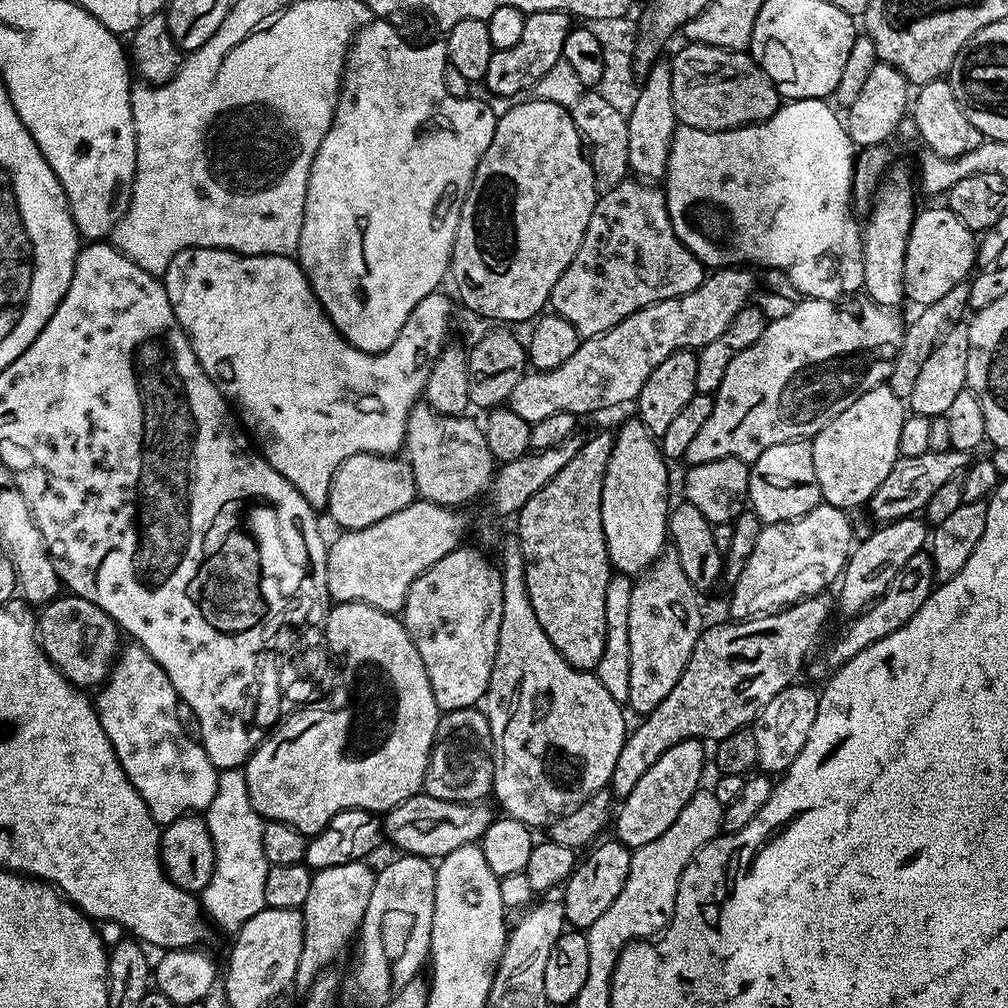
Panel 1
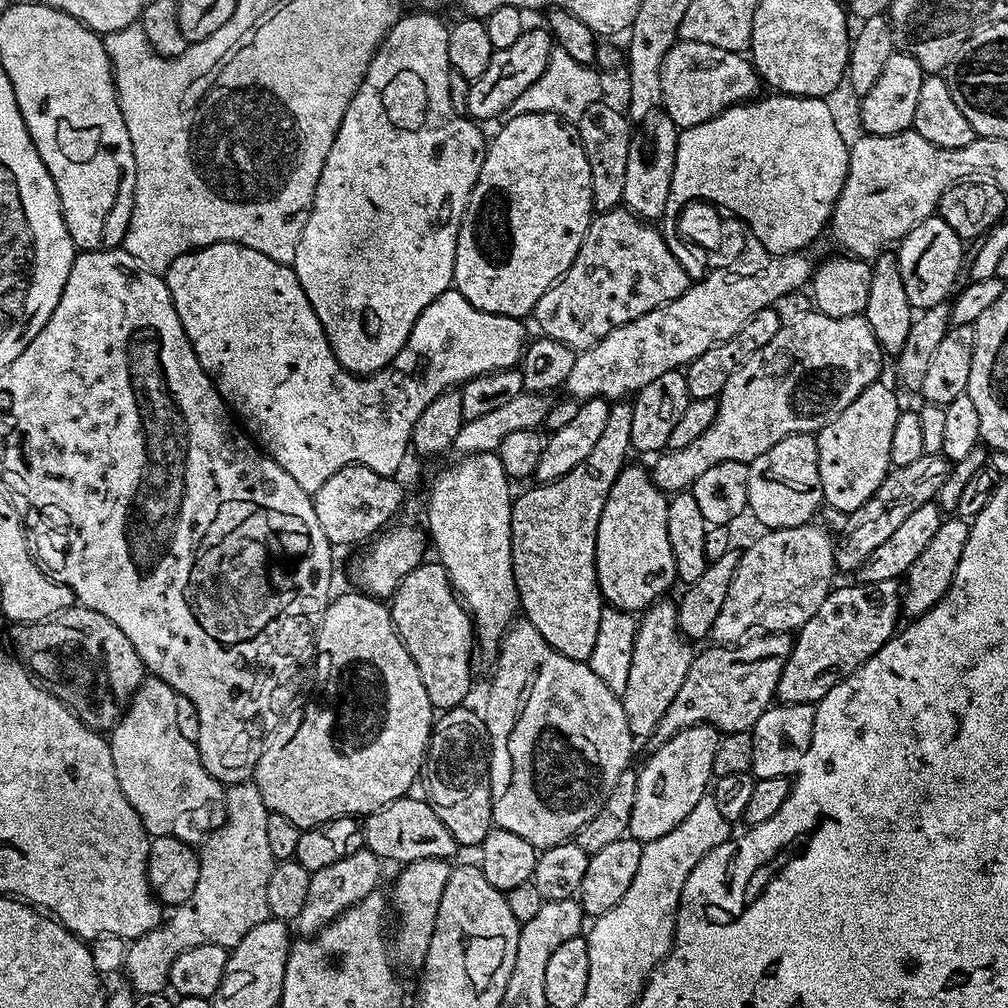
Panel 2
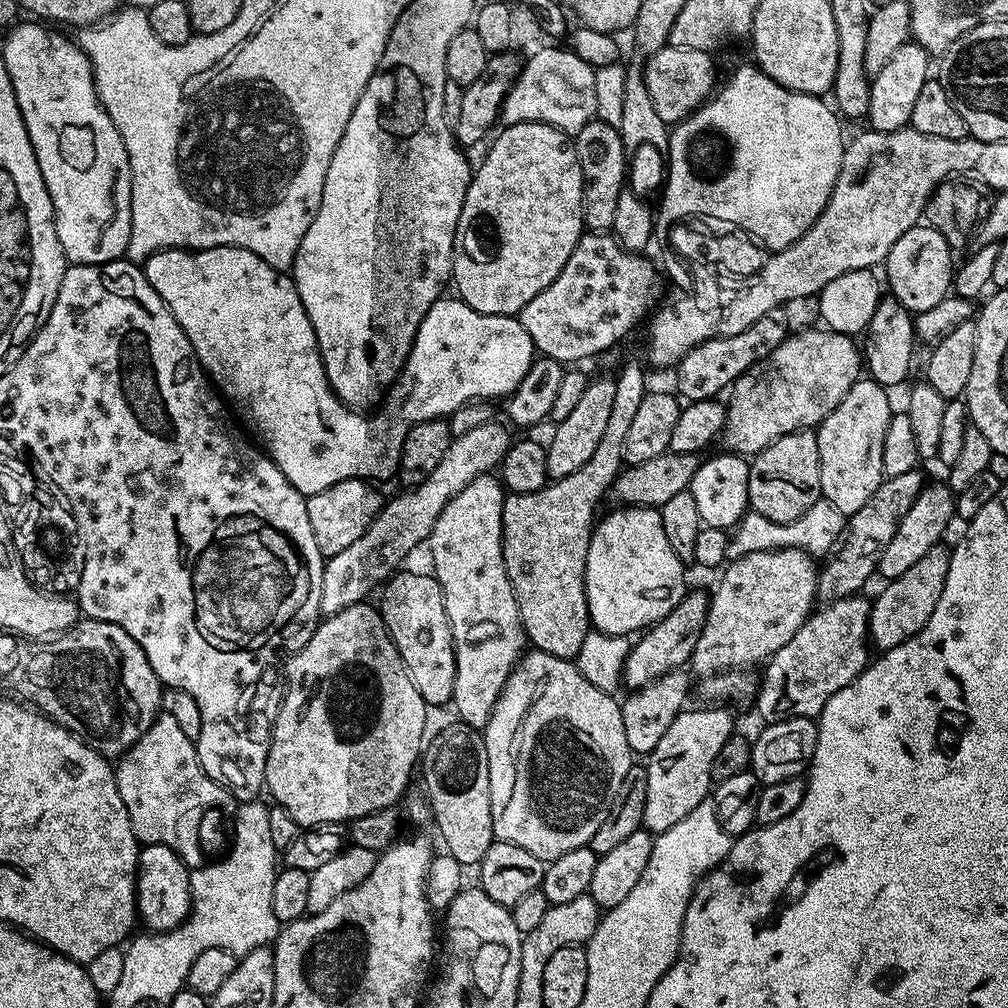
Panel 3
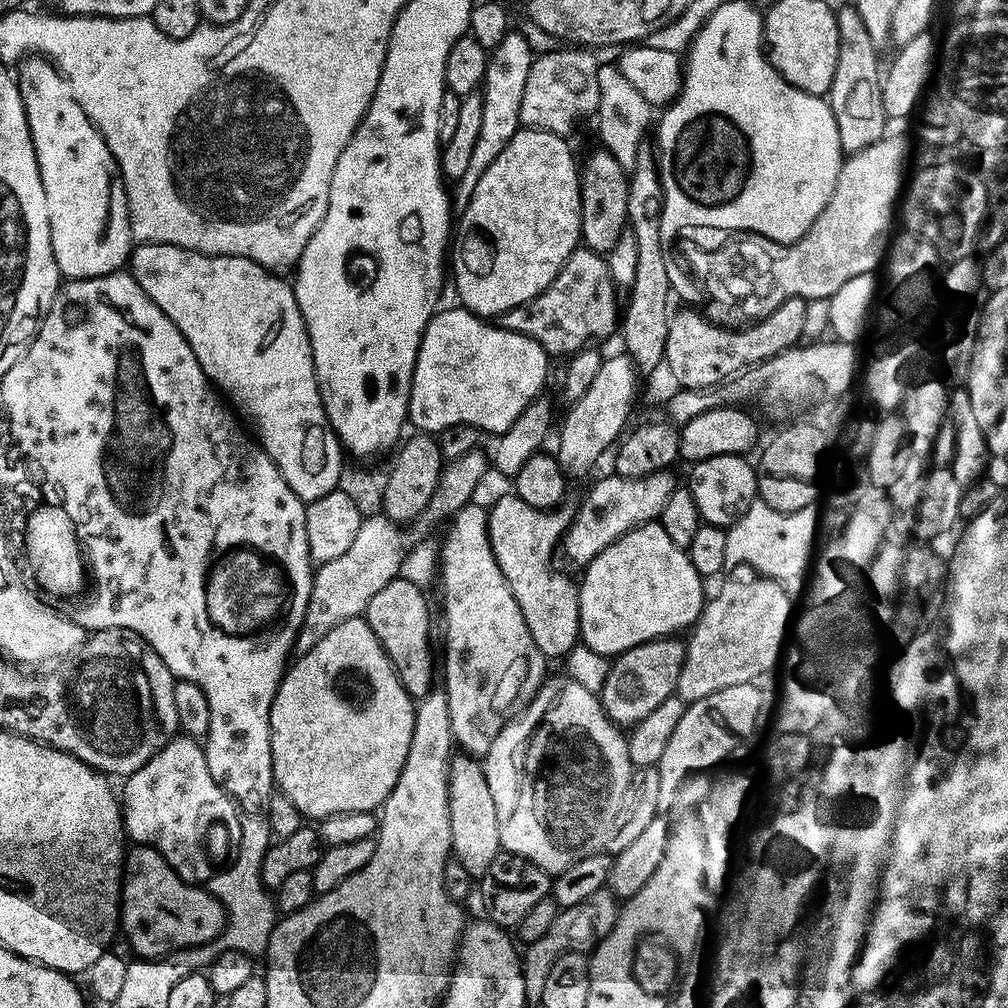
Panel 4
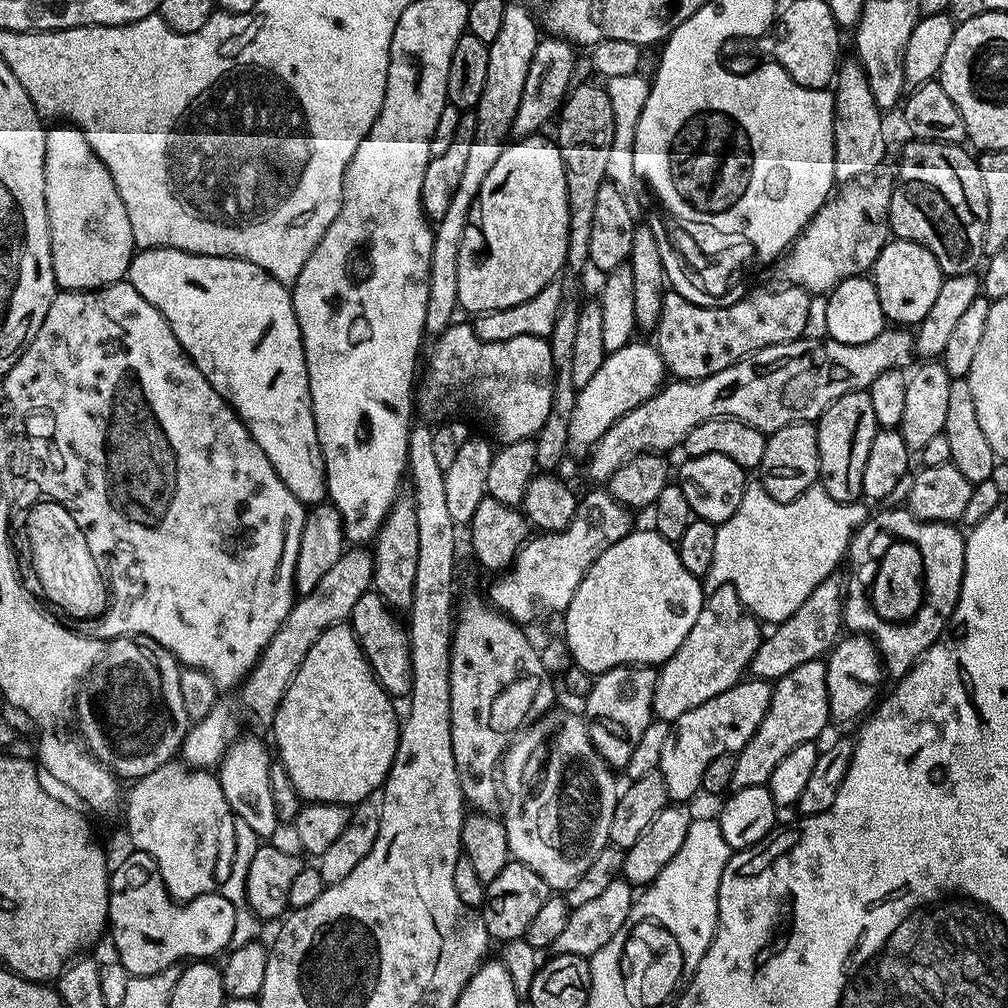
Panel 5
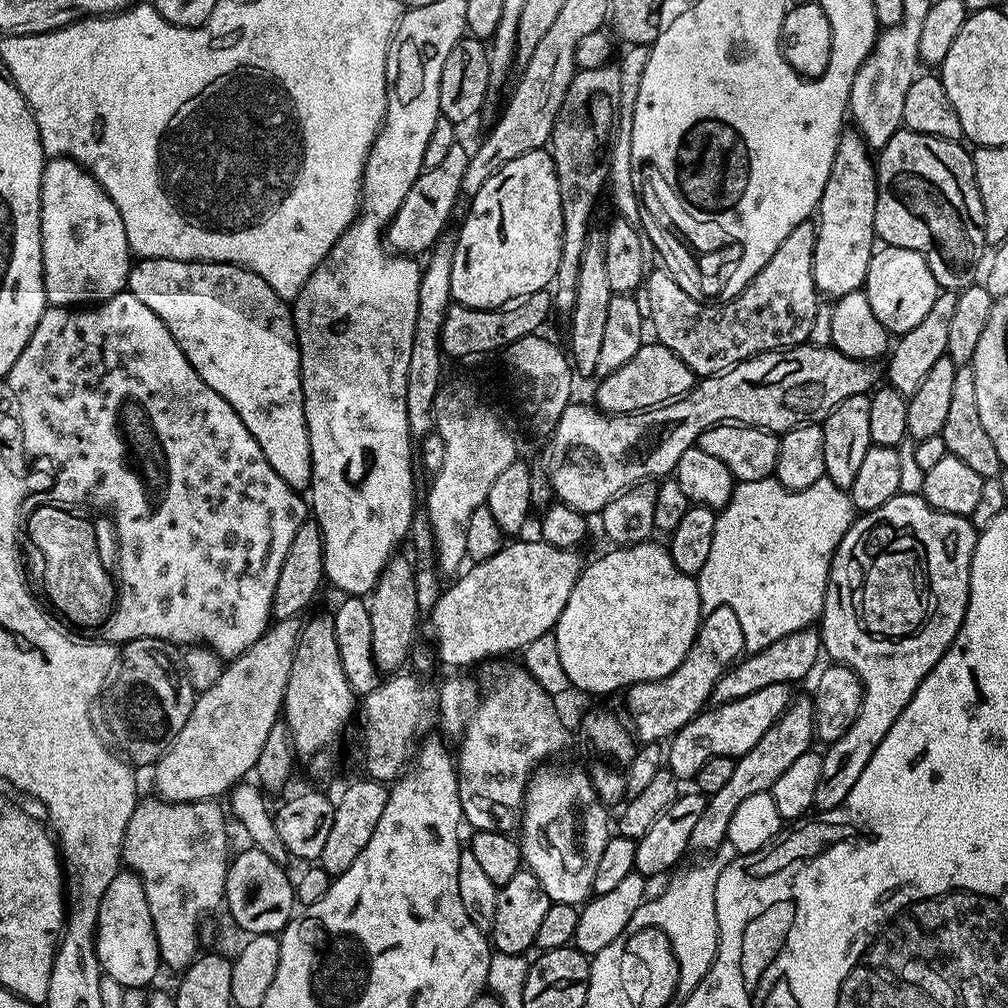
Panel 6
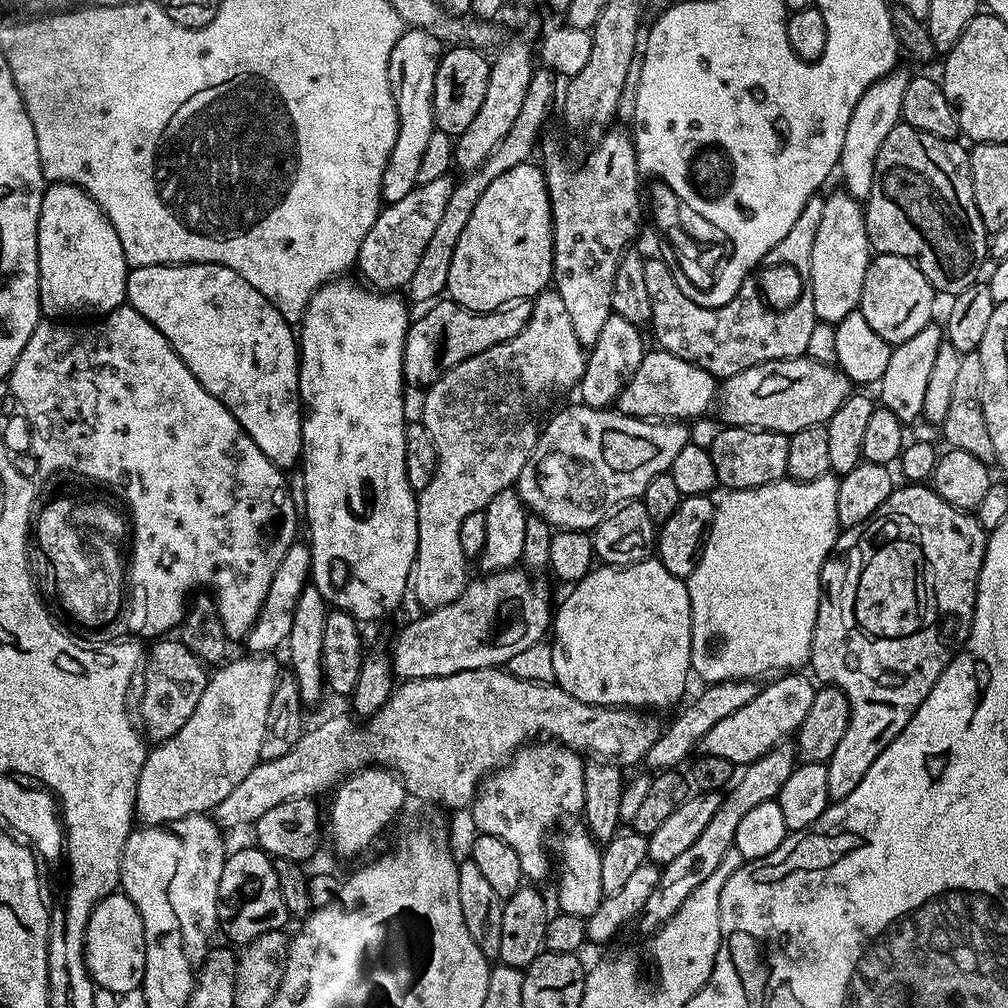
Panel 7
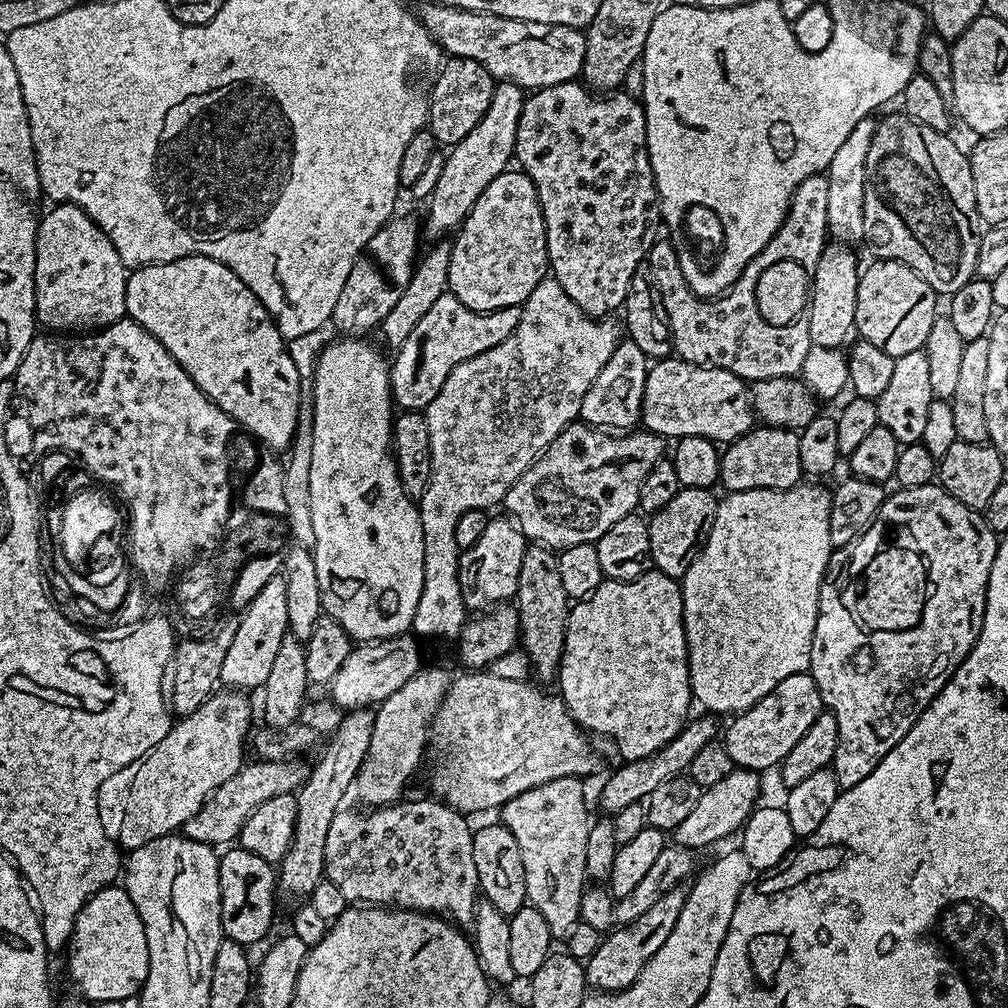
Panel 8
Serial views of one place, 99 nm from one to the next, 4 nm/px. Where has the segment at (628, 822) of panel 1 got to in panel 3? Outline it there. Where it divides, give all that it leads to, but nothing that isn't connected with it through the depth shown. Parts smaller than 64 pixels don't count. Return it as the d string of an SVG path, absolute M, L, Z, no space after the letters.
M700 706L679 712L670 722L670 730L662 734L662 742L647 757L646 810L643 827L653 834L678 826L698 802L709 799L713 787L711 763L734 733L732 716L724 706Z

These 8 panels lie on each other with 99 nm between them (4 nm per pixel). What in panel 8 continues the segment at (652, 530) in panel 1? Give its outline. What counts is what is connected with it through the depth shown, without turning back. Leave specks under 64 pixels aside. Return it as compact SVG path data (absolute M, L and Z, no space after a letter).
M649 570L633 580L605 579L604 583L598 586L598 590L594 590L592 596L575 601L571 605L568 625L565 630L565 646L561 655L558 673L559 682L559 695L568 708L568 713L576 719L577 724L589 733L597 732L600 736L609 736L620 747L620 752L624 755L623 759L625 761L644 760L648 756L662 751L684 729L685 724L690 719L688 711L694 708L692 683L688 673L688 643L686 642L686 630L684 629L684 590L681 581L670 578L661 572Z

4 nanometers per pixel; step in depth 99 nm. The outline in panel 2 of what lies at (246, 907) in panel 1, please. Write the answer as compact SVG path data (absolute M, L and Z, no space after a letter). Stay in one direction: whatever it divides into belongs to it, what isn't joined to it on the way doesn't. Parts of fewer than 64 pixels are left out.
M256 783L234 784L225 791L224 819L198 848L200 869L194 894L185 904L173 907L159 928L127 945L123 971L128 972L127 983L133 992L141 996L163 993L169 987L170 966L174 966L174 958L184 949L213 944L231 950L254 926L270 919L266 885L274 861L266 834L268 813Z

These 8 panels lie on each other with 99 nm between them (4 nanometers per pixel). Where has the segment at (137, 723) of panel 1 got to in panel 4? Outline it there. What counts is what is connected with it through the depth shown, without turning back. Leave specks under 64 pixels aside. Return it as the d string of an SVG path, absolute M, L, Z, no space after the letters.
M177 734L146 766L133 767L127 776L124 792L122 788L127 839L133 845L158 850L181 880L189 884L200 886L211 880L214 867L208 857L208 843L212 840L212 831L228 827L232 834L239 833L240 821L231 796L214 782L210 766L206 766L201 741Z

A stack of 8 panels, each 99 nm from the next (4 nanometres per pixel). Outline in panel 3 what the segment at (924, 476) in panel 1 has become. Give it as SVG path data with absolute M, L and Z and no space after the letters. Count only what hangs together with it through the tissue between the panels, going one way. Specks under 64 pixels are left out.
M917 470L887 477L878 490L874 490L870 502L866 502L866 506L862 506L862 510L853 516L847 517L844 535L834 542L834 546L823 557L822 567L816 577L816 595L821 601L831 602L857 595L861 591L860 587L874 576L881 552L890 546L890 538L894 538L900 519L906 510L910 510L910 506L914 506L914 498L918 498L924 488L926 477L922 472Z

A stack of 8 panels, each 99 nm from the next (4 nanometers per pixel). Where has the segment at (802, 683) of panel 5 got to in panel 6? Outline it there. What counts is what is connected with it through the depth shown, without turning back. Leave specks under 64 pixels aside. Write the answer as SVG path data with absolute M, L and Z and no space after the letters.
M797 695L780 715L778 722L774 722L774 726L770 726L770 730L766 730L766 734L762 734L762 738L758 738L758 742L754 742L750 750L746 750L746 754L738 757L734 766L734 774L726 781L726 786L713 794L705 803L702 818L698 818L694 831L690 834L689 849L693 853L696 851L712 854L720 843L723 845L728 834L730 817L734 814L734 810L738 810L738 805L745 798L750 798L750 794L771 792L774 782L778 782L781 774L795 760L802 758L802 754L810 750L811 744L808 743L813 743L815 730L811 695Z

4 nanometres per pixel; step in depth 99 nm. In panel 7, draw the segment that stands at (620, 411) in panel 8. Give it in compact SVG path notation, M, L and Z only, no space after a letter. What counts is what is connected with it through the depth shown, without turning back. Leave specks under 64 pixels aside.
M612 315L606 318L602 326L602 334L598 334L598 342L587 353L584 373L578 385L579 399L591 408L607 408L615 405L622 390L634 378L638 366L642 362L646 345L640 337L641 329L635 324L626 322L626 318Z

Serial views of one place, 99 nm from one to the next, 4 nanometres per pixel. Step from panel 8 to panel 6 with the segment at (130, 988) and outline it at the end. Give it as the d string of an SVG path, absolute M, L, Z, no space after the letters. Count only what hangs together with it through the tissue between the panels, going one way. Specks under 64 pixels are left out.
M131 870L120 871L102 898L96 923L96 953L103 975L114 978L125 990L147 989L156 971L161 971L160 947L156 941L150 906L146 902L146 890L139 876Z

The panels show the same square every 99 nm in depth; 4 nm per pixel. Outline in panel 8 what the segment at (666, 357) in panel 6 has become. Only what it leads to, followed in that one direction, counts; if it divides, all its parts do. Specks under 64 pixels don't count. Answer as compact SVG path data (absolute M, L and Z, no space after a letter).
M679 358L657 360L648 369L640 419L643 427L657 436L701 436L727 446L754 426L750 388L721 368L698 366Z

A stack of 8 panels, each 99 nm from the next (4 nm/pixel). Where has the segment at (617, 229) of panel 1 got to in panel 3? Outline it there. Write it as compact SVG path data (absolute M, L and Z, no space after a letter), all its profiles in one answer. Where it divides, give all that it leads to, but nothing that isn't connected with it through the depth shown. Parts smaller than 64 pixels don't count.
M585 231L574 246L566 266L562 266L558 278L554 278L554 282L550 282L550 286L546 286L542 294L530 298L530 302L526 302L526 306L518 313L520 324L526 334L530 334L533 349L539 355L554 358L562 365L576 366L579 365L576 364L579 360L588 360L591 356L614 347L623 336L630 335L632 327L640 319L643 321L661 303L660 295L664 292L664 284L666 285L661 269L655 263L652 265L646 257L644 254L624 251L623 246L611 234Z

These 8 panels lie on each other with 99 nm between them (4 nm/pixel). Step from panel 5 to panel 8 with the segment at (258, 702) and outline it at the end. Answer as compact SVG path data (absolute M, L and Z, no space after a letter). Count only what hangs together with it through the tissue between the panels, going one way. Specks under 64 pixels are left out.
M217 690L209 700L194 714L177 719L172 728L141 760L136 760L130 766L118 770L100 784L98 794L98 814L102 822L102 830L111 840L116 841L121 849L131 850L138 846L146 846L154 838L173 835L183 829L184 823L222 786L222 782L230 782L234 774L246 763L244 744L249 743L252 728L252 704L245 693L240 690Z

